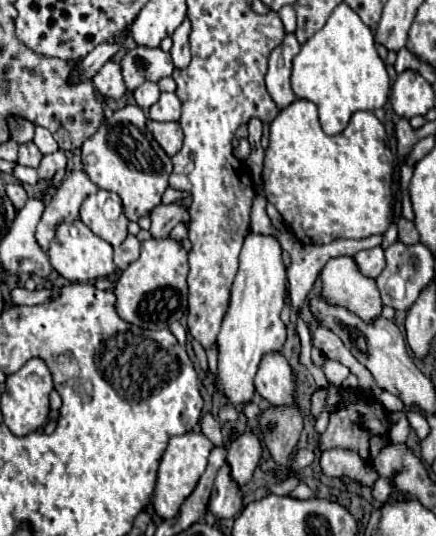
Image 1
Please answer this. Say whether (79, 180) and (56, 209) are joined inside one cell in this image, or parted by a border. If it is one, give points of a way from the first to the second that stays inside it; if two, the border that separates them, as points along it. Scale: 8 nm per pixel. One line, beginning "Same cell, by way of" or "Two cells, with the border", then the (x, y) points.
Same cell, by way of (67, 194)

